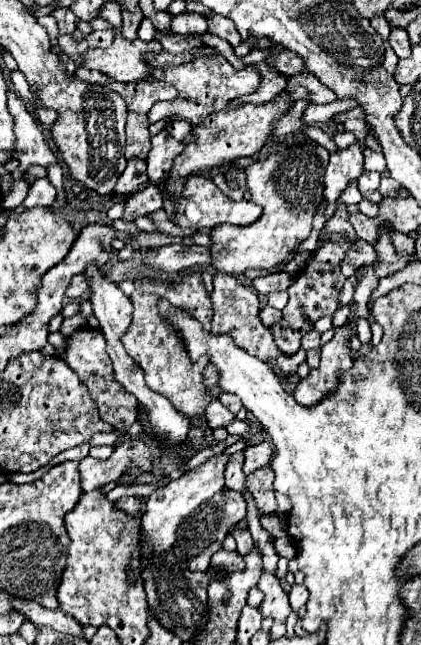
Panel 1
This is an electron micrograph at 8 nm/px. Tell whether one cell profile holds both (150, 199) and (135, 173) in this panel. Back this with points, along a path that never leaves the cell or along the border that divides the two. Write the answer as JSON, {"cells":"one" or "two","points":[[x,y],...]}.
{"cells":"two","points":[[127,197],[130,196],[130,194],[136,193],[138,190],[144,188],[144,186],[146,186],[146,184],[148,184],[149,182]]}

